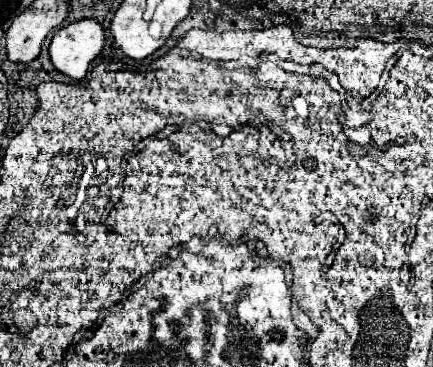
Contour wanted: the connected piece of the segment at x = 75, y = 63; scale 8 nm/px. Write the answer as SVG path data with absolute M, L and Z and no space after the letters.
M80 19L70 23L52 37L48 47L52 65L72 77L82 79L90 61L102 51L104 47L104 29L94 19Z

